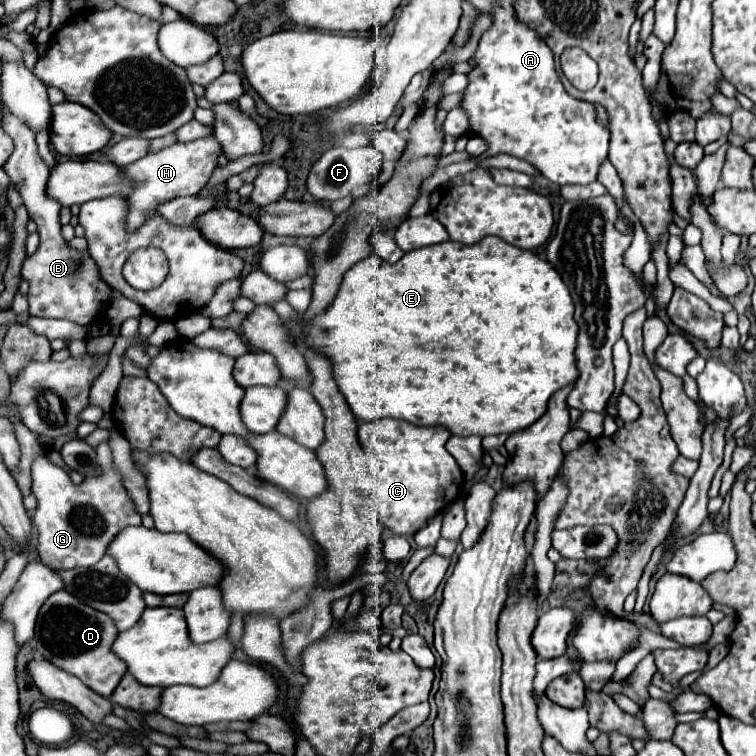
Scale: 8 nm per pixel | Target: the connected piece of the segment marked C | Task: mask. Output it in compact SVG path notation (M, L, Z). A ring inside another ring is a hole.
M382 418L374 422L358 424L358 441L363 448L372 450L375 461L366 460L366 468L373 479L376 461L380 470L376 474L376 506L380 522L400 536L414 536L422 530L428 520L432 520L442 508L444 500L452 502L462 488L462 470L444 448L446 440L452 436L442 426L416 426L406 424L406 420Z

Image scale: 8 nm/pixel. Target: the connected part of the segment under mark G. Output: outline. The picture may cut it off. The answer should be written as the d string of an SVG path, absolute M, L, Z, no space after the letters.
M100 442L106 450L106 472L100 478L86 478L82 484L74 484L68 472L50 462L48 450L42 448L32 460L32 494L38 500L34 512L34 524L38 528L38 554L48 568L80 568L94 566L108 550L110 542L128 526L140 526L142 518L122 486L122 476L112 468L112 450L108 442Z

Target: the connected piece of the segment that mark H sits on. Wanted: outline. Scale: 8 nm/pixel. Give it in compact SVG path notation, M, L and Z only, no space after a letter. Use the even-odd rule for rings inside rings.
M214 136L200 138L194 142L176 142L170 148L164 148L156 154L146 154L140 160L128 164L122 168L122 174L134 182L134 188L130 190L130 196L126 196L128 204L128 216L126 216L126 230L134 232L138 230L146 218L156 214L158 204L174 200L178 196L194 196L198 194L204 184L210 180L212 170L216 168L216 160L220 154L220 144Z

